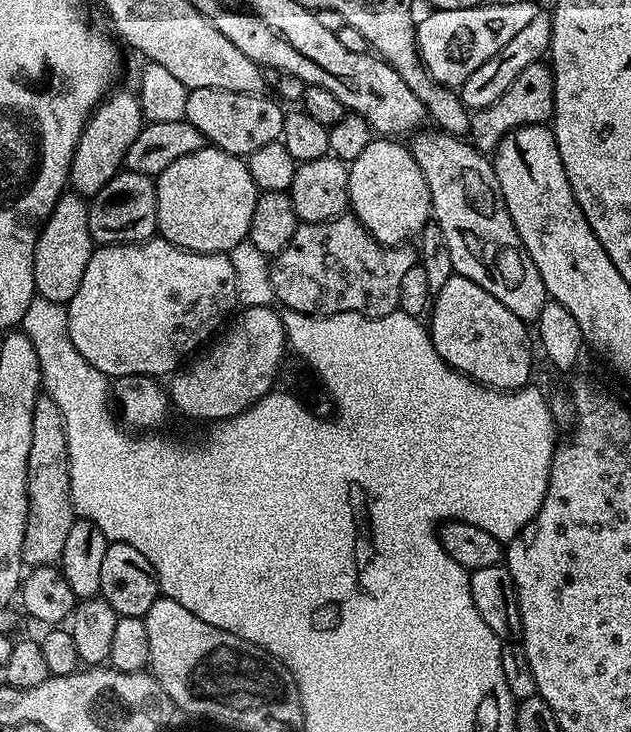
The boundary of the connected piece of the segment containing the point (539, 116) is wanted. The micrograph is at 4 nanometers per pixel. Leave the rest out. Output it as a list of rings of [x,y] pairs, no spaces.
[[[547,63],[531,64],[510,82],[506,94],[498,98],[485,108],[475,109],[471,113],[472,126],[470,129],[470,143],[473,148],[485,154],[495,153],[496,147],[502,142],[502,138],[527,124],[547,125],[552,118],[554,110],[554,78],[552,69]]]

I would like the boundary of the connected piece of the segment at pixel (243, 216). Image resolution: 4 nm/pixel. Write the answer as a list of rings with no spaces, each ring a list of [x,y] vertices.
[[[205,146],[194,154],[186,154],[186,158],[178,158],[178,162],[170,162],[156,182],[156,222],[158,232],[174,246],[185,248],[191,252],[206,254],[231,253],[231,248],[242,245],[248,239],[250,218],[254,218],[254,206],[258,189],[254,178],[250,178],[247,163],[239,156],[231,156],[220,148]]]

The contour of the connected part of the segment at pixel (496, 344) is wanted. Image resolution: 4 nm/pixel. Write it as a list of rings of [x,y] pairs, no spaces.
[[[453,274],[442,290],[434,293],[430,304],[430,335],[438,354],[462,375],[477,380],[487,388],[515,390],[529,383],[532,352],[528,349],[525,321],[506,310],[494,294],[482,290],[478,282]]]

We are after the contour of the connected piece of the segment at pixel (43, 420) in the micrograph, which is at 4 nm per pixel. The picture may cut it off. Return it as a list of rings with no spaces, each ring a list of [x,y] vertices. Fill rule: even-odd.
[[[41,394],[36,398],[34,422],[30,426],[28,517],[22,542],[22,558],[29,569],[59,565],[73,519],[70,462],[62,410],[58,410],[58,402],[54,402],[46,394]]]

